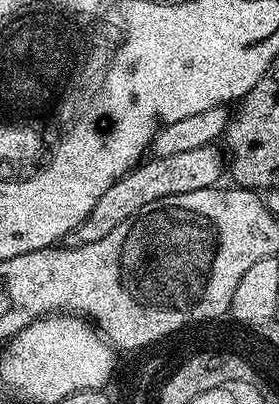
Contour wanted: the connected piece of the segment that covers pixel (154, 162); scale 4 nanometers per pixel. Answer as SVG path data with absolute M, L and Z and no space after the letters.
M212 144L205 148L193 148L186 152L177 152L174 156L152 157L144 160L117 184L105 191L105 196L97 200L93 212L85 216L85 220L77 231L78 241L82 244L93 244L93 240L101 240L101 236L109 236L117 224L129 220L145 204L153 204L153 200L165 200L165 196L181 196L181 192L201 192L201 188L219 186L219 177L225 174L225 154L218 145Z

